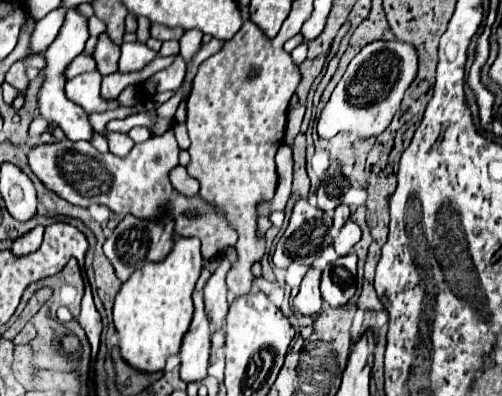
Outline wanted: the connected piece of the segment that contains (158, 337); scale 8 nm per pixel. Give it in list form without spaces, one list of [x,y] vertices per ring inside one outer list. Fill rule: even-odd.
[[[176,236],[174,248],[160,262],[146,262],[120,288],[114,300],[114,326],[120,334],[122,358],[138,370],[162,370],[166,358],[180,350],[184,332],[190,326],[194,304],[192,292],[204,268],[198,238]]]

